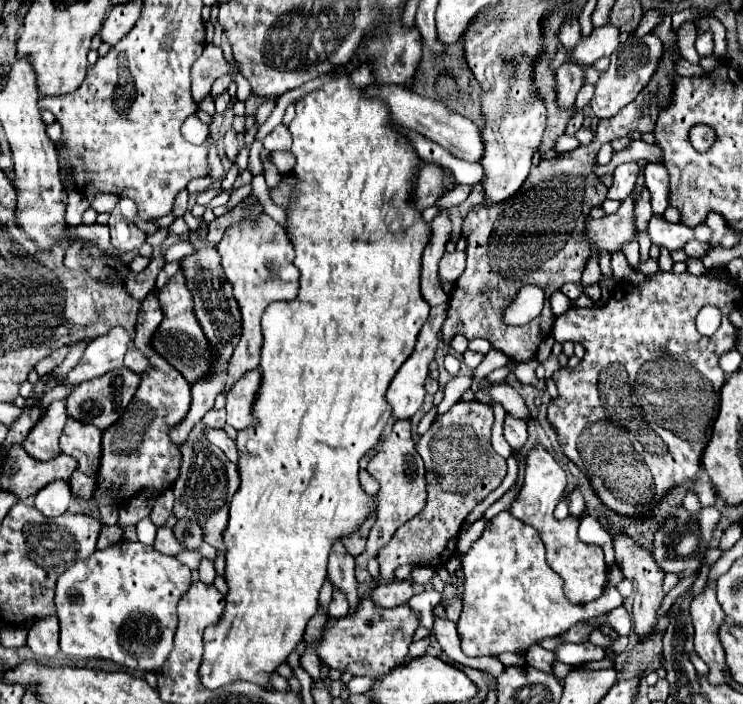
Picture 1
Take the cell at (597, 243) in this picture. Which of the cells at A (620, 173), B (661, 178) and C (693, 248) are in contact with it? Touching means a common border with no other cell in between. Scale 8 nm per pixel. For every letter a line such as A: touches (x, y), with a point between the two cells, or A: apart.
A: touches (634, 185)
B: touches (644, 177)
C: apart

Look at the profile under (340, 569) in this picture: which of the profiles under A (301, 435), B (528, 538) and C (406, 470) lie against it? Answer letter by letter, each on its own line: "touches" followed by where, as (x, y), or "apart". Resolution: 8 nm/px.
A: touches (329, 556)
B: apart
C: touches (354, 571)

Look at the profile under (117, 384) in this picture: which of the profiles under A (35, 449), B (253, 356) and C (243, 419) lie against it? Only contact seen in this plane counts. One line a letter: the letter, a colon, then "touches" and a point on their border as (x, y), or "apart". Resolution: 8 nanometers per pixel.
A: touches (66, 409)
B: apart
C: apart

